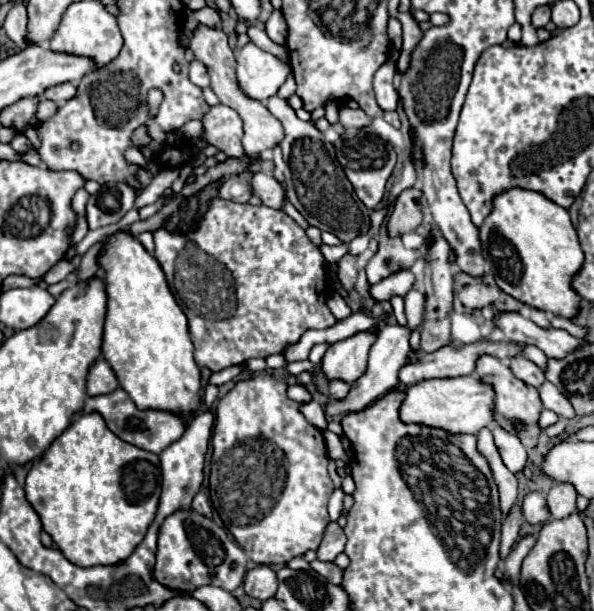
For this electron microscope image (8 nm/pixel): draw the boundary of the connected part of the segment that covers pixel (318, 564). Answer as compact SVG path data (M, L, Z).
M311 561L311 569L321 573L321 577L325 577L329 583L339 585L341 583L341 569L335 563L323 563L323 561Z

